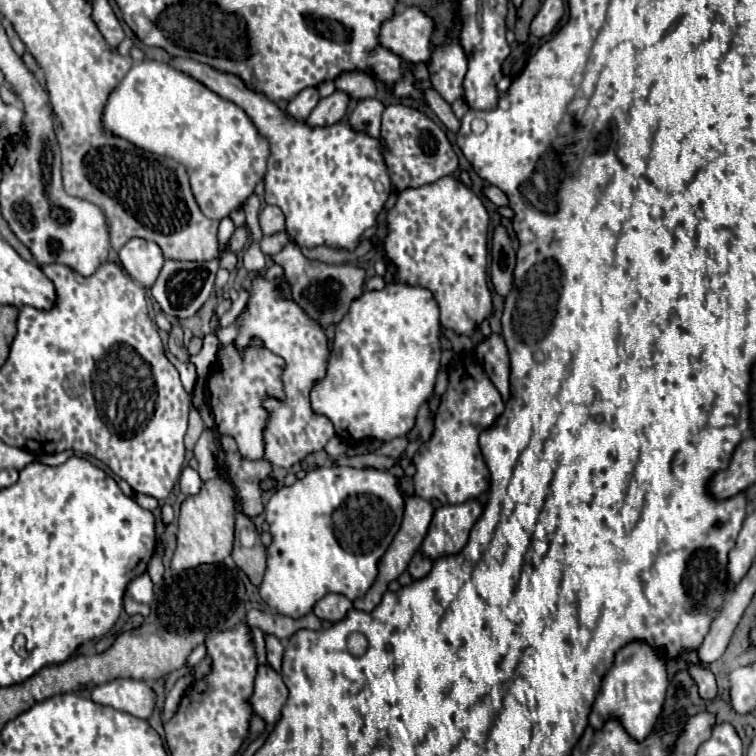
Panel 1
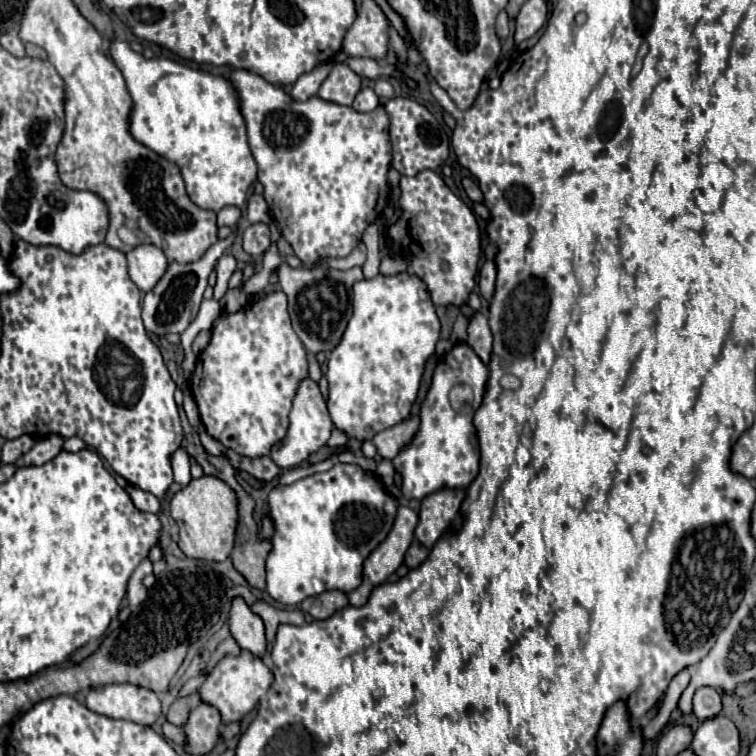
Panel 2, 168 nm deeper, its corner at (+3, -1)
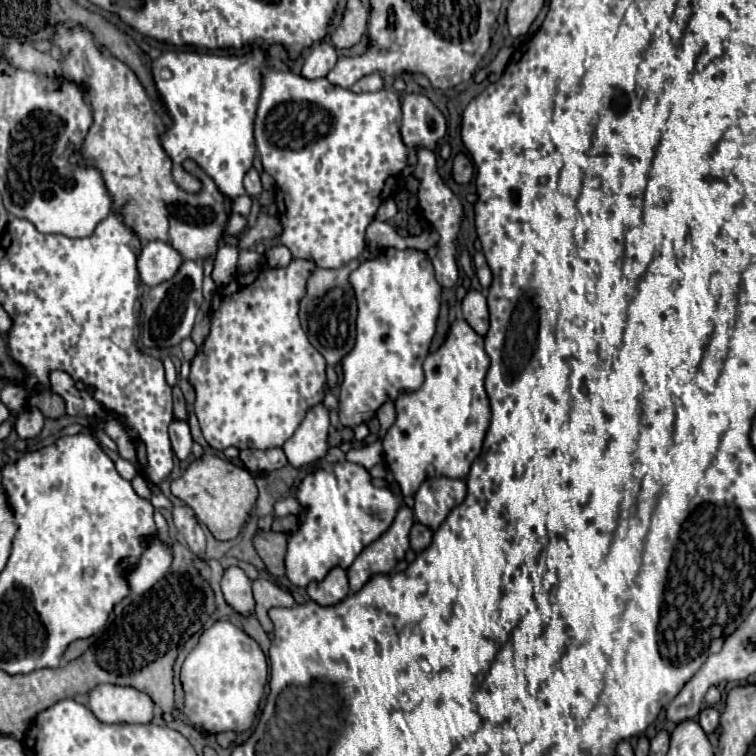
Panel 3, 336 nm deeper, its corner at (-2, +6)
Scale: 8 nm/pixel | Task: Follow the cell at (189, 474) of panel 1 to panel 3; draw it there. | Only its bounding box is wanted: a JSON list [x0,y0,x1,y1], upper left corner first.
[170,418,192,460]

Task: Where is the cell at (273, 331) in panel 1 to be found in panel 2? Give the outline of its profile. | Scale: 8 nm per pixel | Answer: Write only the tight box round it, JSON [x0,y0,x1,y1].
[271,379,333,469]

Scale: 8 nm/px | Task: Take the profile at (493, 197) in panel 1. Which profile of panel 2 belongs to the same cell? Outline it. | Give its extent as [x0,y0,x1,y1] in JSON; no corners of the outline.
[463,179,483,203]

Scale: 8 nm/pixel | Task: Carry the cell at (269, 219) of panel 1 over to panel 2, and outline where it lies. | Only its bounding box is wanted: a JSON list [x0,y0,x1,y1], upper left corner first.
[247,195,269,223]

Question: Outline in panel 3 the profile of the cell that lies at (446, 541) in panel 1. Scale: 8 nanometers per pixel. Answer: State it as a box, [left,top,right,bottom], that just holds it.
[414,478,466,530]

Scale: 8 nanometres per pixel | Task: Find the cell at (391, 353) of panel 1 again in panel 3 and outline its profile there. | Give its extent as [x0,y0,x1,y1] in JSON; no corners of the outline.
[340,248,442,426]

